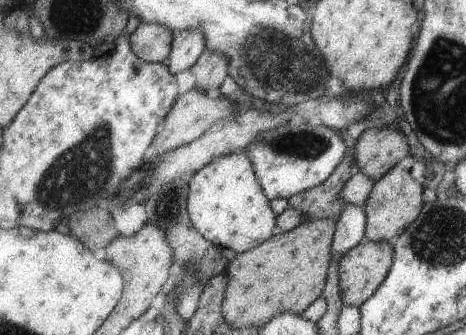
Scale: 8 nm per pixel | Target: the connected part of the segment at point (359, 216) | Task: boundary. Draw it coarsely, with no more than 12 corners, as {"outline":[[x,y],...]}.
{"outline":[[346,203],[337,221],[332,263],[366,239],[365,206]]}

